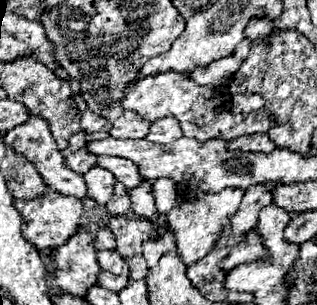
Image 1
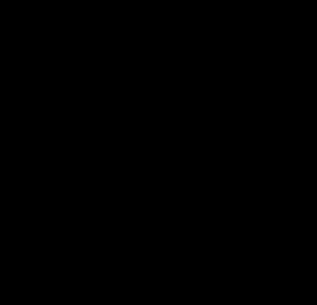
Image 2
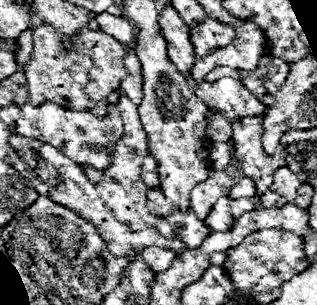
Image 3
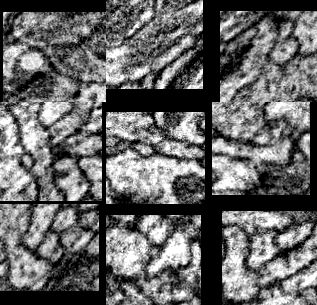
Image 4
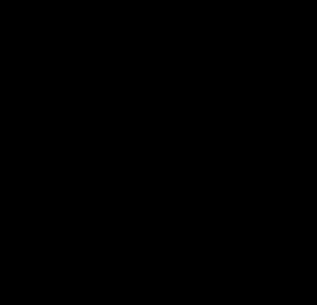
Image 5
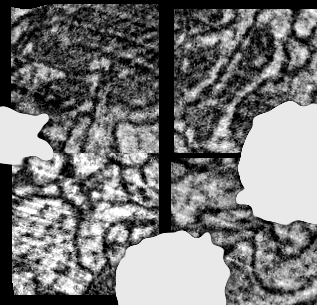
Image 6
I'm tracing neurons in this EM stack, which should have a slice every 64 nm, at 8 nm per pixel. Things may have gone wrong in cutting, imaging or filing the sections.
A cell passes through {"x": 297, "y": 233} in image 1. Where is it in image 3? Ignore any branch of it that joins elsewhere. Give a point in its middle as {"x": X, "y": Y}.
{"x": 188, "y": 7}

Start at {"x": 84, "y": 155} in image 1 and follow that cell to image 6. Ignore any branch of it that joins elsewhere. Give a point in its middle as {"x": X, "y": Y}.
{"x": 124, "y": 155}

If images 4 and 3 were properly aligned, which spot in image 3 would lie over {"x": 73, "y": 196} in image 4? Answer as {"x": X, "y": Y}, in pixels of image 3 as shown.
{"x": 237, "y": 208}

